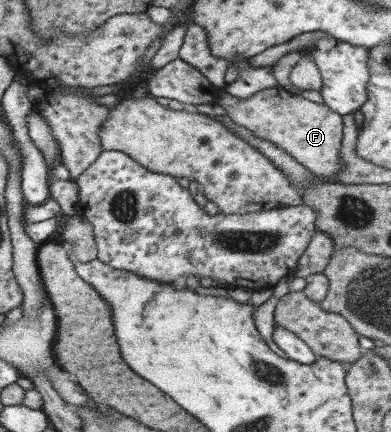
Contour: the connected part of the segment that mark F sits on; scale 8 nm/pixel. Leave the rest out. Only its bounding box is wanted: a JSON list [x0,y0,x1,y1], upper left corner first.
[218,88,342,178]

